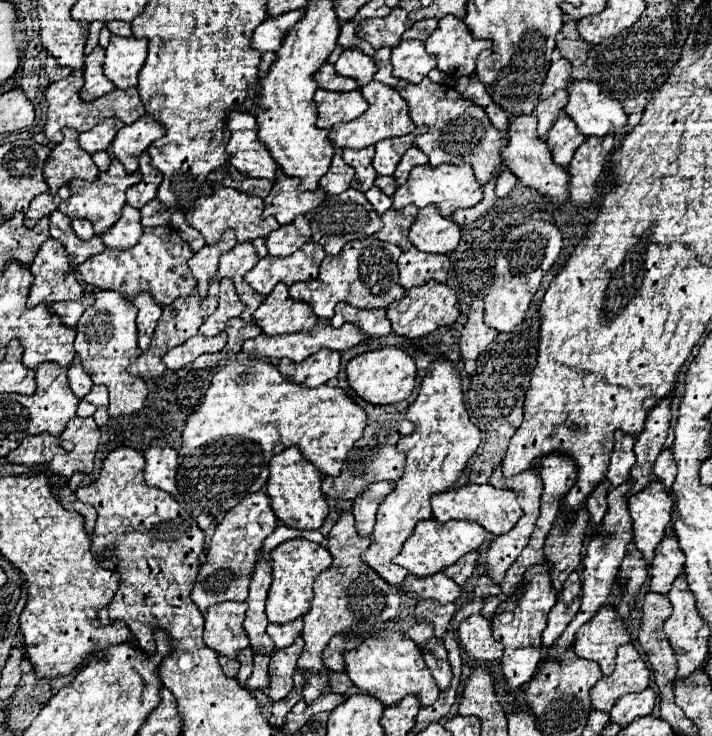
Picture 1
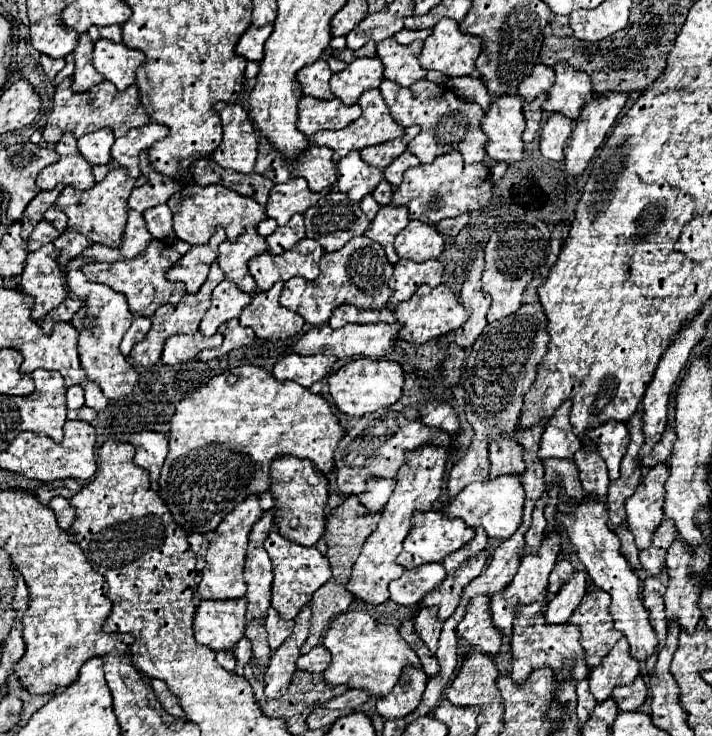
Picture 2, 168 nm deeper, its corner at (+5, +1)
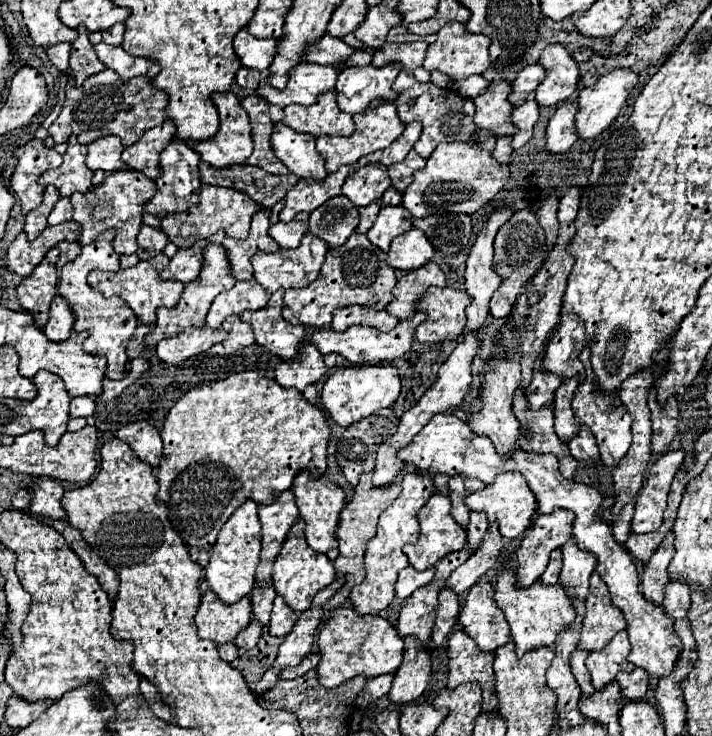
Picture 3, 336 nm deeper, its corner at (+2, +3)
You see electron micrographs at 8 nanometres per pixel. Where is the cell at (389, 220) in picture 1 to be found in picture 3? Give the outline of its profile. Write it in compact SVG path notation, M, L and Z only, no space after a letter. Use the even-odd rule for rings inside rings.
M383 206L375 224L367 232L367 238L371 244L387 252L391 240L403 232L409 232L411 228L411 214L403 206Z

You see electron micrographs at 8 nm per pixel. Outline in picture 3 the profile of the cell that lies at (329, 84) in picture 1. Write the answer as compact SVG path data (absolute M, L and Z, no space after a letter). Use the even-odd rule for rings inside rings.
M299 62L299 66L291 68L287 86L283 90L273 88L267 82L267 78L263 78L255 92L269 104L277 104L281 108L289 104L311 106L317 102L317 96L321 92L335 88L335 80L337 80L337 70L333 66Z

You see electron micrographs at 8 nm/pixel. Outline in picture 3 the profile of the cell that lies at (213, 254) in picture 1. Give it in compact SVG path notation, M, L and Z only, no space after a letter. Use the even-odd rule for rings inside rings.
M197 242L193 248L177 250L177 254L171 258L169 266L159 276L163 280L179 280L183 284L193 282L199 276L201 266L203 266L203 258L201 258L203 248L205 248L205 244Z

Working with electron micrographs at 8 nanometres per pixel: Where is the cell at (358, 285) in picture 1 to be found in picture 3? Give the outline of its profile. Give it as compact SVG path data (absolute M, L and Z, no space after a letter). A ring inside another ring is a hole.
M353 234L343 246L327 252L319 276L307 288L285 290L283 318L289 324L303 324L315 328L329 328L331 314L343 306L367 306L373 310L385 310L393 300L393 286L397 284L395 270L387 264L385 252L375 248L365 234Z

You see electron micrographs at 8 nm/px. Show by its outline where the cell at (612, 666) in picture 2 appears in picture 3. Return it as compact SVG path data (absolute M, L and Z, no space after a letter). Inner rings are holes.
M623 630L623 632L619 632L617 636L611 638L611 642L607 644L607 648L589 654L587 668L591 672L595 690L601 690L605 684L609 684L611 680L615 680L615 676L619 672L631 672L635 668L627 660L629 652L631 652L629 638L627 638L627 632Z

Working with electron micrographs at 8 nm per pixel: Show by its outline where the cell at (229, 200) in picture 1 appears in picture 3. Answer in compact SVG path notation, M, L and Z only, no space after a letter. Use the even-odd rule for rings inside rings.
M201 186L201 202L181 214L167 214L161 220L159 228L169 236L169 240L177 248L189 248L197 240L205 240L207 236L215 234L221 228L231 238L247 238L251 216L257 210L259 210L259 204L255 204L247 194L243 194L239 190L223 188L223 186Z

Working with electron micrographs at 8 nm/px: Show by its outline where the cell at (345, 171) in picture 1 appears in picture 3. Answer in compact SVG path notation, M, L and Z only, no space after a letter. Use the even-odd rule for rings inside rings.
M283 122L273 124L271 148L275 156L289 168L289 172L299 178L317 178L323 180L327 176L323 158L315 150L315 138L307 134L299 134L287 128Z

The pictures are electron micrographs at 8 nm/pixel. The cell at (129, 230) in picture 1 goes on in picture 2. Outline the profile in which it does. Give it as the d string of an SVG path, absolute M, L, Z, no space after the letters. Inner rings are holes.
M128 210L124 238L120 242L120 252L124 254L124 258L138 256L146 248L146 244L150 240L152 240L152 234L148 232L142 214L140 212L134 212L134 210Z

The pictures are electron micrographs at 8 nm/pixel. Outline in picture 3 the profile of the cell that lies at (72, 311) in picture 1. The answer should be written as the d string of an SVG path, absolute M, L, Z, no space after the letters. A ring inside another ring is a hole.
M55 296L55 300L51 302L51 308L49 308L49 322L43 328L47 338L53 342L67 340L71 336L73 322L75 322L75 316L69 310L69 306L65 304L65 300L61 296Z

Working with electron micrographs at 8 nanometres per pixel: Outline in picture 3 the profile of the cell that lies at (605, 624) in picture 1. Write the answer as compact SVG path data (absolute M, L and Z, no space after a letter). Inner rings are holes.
M593 572L591 576L591 586L585 604L587 604L587 614L581 624L581 638L577 648L589 652L601 650L607 646L611 636L625 630L625 618L619 612L619 608L611 604L609 590L597 572Z

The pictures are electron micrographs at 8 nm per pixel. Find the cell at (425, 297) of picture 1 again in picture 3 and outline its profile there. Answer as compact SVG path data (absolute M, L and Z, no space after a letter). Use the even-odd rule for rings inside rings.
M431 286L419 302L419 310L427 314L427 320L417 326L415 338L419 342L443 342L457 340L465 328L465 308L471 298L463 290Z

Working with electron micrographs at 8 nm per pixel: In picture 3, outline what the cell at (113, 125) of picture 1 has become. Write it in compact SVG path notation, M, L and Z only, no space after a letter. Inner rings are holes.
M107 136L107 138L95 140L93 144L89 144L87 166L91 170L117 172L117 170L123 168L121 152L123 152L123 144L117 136Z

